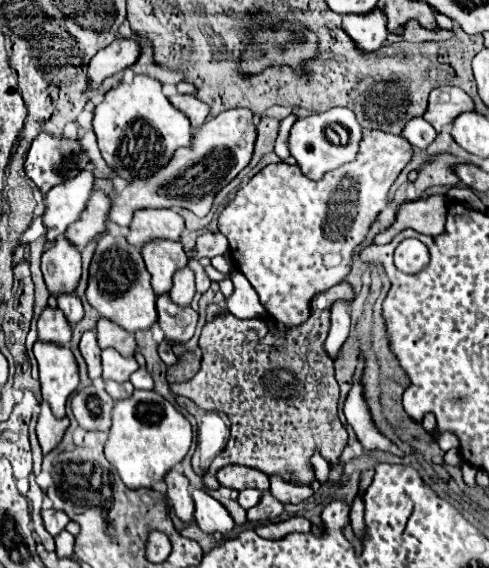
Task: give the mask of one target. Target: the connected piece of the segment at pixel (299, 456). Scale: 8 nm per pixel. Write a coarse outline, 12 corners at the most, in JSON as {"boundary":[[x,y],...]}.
{"boundary":[[340,282],[284,336],[222,310],[172,392],[232,422],[226,464],[314,480],[348,442],[322,344]]}

